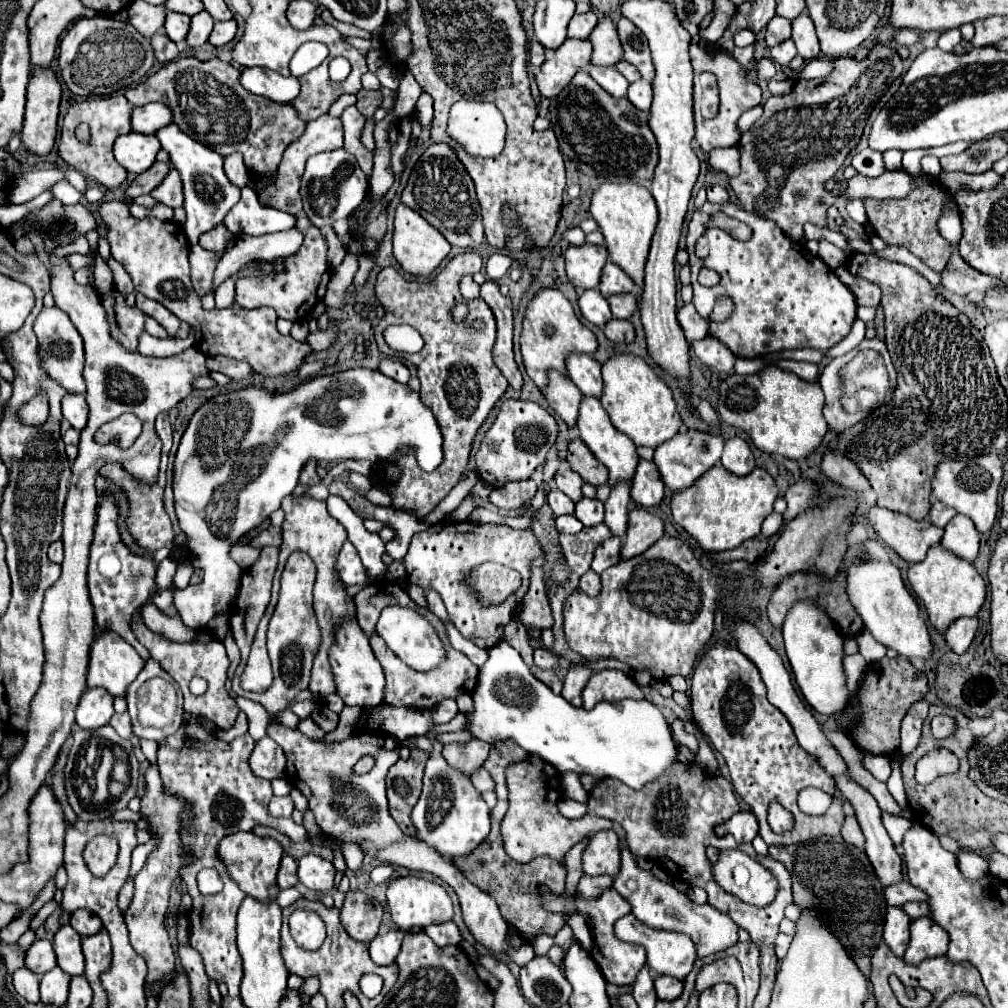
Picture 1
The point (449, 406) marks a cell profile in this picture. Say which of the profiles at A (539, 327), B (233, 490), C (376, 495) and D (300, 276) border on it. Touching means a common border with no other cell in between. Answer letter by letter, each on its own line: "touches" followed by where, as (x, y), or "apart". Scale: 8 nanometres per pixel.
A: apart
B: touches (413, 448)
C: touches (389, 497)
D: apart

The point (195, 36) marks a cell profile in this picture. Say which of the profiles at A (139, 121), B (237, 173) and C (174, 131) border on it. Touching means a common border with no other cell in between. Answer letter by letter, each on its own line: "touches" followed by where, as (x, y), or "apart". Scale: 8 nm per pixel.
A: apart
B: apart
C: apart

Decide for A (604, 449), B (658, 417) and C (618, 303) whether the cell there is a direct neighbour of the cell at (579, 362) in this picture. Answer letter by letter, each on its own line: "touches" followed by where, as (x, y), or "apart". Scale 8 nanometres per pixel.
A: touches (591, 396)
B: touches (602, 380)
C: apart

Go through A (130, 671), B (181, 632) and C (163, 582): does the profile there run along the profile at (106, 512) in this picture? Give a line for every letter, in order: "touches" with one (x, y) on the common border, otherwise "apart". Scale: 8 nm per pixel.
A: touches (123, 640)
B: touches (142, 604)
C: touches (156, 573)

